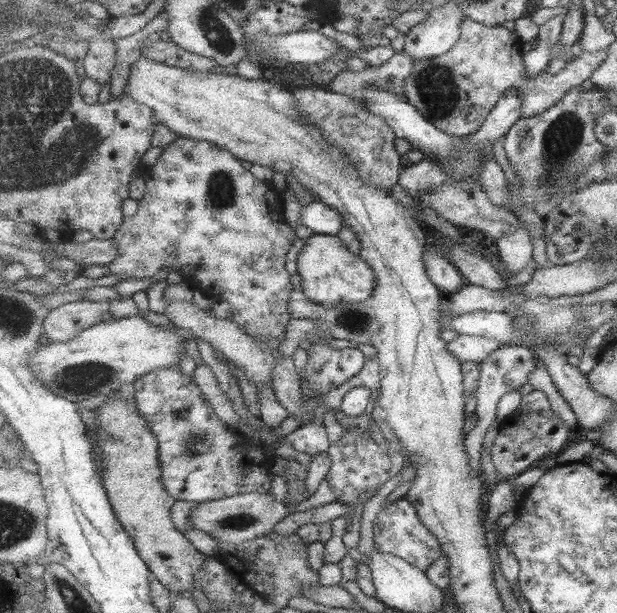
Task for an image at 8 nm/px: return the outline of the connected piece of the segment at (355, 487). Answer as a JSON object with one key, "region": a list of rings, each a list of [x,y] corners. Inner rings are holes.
{"region":[[[351,427],[344,430],[342,437],[338,441],[332,442],[327,456],[332,463],[326,475],[326,480],[329,480],[333,494],[342,504],[355,507],[356,504],[359,504],[361,492],[379,485],[378,490],[386,479],[387,451],[385,448],[381,448],[373,438],[368,437],[363,429]]]}

